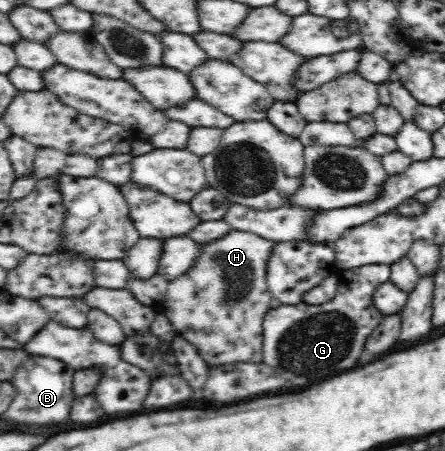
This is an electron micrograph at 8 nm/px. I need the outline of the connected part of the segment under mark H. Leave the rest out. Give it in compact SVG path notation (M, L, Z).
M232 230L228 232L224 238L220 240L214 240L214 242L208 242L208 244L202 244L202 250L200 250L200 256L198 260L194 262L194 266L189 268L184 274L178 276L173 281L169 281L166 291L164 292L164 300L159 305L158 309L161 311L172 323L172 328L176 329L177 338L182 337L188 343L196 347L196 352L200 354L200 357L204 359L210 366L232 364L232 363L262 363L262 322L264 316L271 309L270 302L272 302L271 292L268 290L267 285L267 262L271 257L273 246L276 242L266 240L257 234L248 234L248 232L238 232L238 230Z

